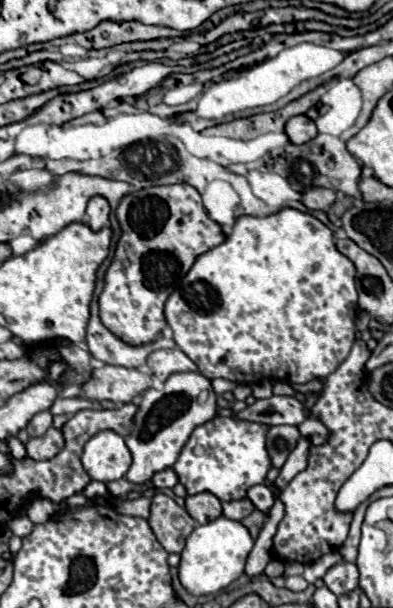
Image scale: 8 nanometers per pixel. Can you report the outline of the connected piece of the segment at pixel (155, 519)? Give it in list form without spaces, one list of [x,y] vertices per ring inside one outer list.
[[[158,492],[152,498],[148,526],[166,552],[180,554],[180,548],[184,548],[184,536],[192,532],[196,522],[186,512],[186,508],[178,506],[170,496]]]

